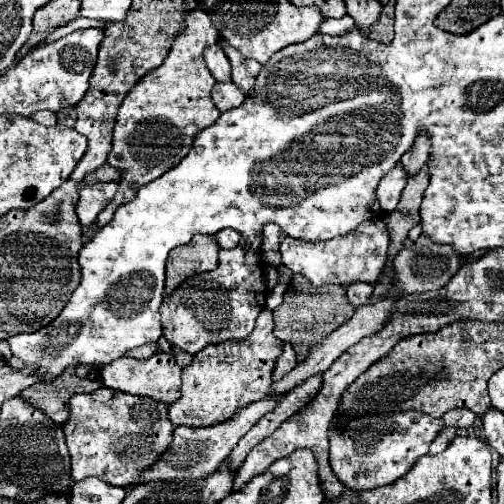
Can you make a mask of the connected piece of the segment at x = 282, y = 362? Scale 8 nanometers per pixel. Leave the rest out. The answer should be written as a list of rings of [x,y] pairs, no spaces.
[[[285,343],[285,349],[283,349],[283,355],[277,359],[277,367],[273,371],[273,381],[279,381],[285,373],[289,373],[293,367],[297,365],[295,361],[295,351],[289,343]]]

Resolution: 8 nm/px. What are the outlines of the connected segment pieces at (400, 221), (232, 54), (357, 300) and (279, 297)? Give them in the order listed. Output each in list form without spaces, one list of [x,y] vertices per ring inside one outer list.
[[[429,165],[421,173],[415,173],[409,177],[403,197],[395,211],[387,213],[385,223],[391,233],[391,245],[389,245],[389,263],[395,259],[397,251],[403,247],[403,239],[407,237],[407,231],[419,223],[419,207],[423,199],[423,191],[429,185]]]
[[[219,41],[223,45],[223,51],[231,63],[231,77],[233,83],[245,93],[249,95],[253,91],[255,85],[255,77],[261,71],[261,65],[257,61],[251,61],[247,57],[241,57],[241,53],[237,53],[237,49],[233,49],[231,45],[225,45],[225,41]]]
[[[353,283],[353,285],[347,285],[347,297],[349,301],[355,305],[355,307],[363,307],[369,303],[373,295],[373,285],[369,283]]]
[[[277,285],[272,290],[270,290],[266,295],[266,307],[270,310],[274,310],[279,305],[281,305],[281,301],[283,301],[283,295],[285,295],[285,285]]]

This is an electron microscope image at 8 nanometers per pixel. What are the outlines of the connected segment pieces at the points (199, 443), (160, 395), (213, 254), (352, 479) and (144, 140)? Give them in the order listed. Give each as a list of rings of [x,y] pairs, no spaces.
[[[265,397],[253,405],[243,407],[241,411],[235,413],[235,417],[231,421],[225,421],[221,425],[213,425],[213,427],[177,427],[175,435],[173,435],[173,443],[169,445],[169,449],[165,451],[165,455],[161,457],[161,461],[157,461],[151,469],[147,469],[141,477],[141,483],[147,481],[157,481],[157,479],[201,479],[201,477],[209,477],[223,459],[227,459],[227,455],[233,451],[233,445],[237,445],[237,441],[255,425],[255,421],[259,417],[263,417],[265,413],[269,413],[271,409],[275,409],[275,405],[279,403],[281,397]]]
[[[155,353],[149,359],[121,357],[113,361],[113,365],[109,367],[105,365],[105,369],[101,369],[101,379],[103,385],[109,389],[131,393],[131,395],[147,395],[167,405],[181,397],[181,367],[175,363],[175,357],[169,353]]]
[[[197,235],[189,245],[181,245],[169,253],[165,293],[173,293],[181,281],[197,271],[213,271],[219,261],[219,245],[213,235]]]
[[[397,411],[397,413],[373,413],[365,417],[353,417],[347,421],[339,421],[339,413],[331,419],[329,429],[341,429],[341,433],[331,433],[331,449],[329,449],[329,461],[333,473],[339,477],[339,481],[349,489],[377,489],[383,485],[391,485],[399,477],[403,477],[413,463],[429,453],[429,445],[435,441],[435,437],[445,427],[443,419],[433,419],[421,411]]]
[[[197,9],[187,13],[185,29],[177,35],[163,65],[147,73],[123,99],[113,131],[113,149],[109,153],[109,165],[121,173],[121,181],[117,195],[97,215],[97,229],[105,227],[117,207],[129,203],[139,187],[179,165],[189,153],[195,135],[219,119],[221,111],[211,99],[215,79],[203,61],[203,49],[217,41],[219,33],[205,11]]]

